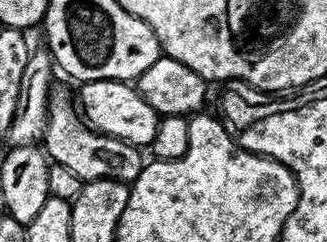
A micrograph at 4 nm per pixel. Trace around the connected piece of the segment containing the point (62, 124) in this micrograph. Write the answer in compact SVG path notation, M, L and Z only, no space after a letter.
M51 89L50 103L46 106L46 133L44 135L44 149L53 165L69 168L76 172L83 182L100 180L101 178L117 178L119 182L132 184L140 176L144 165L143 151L133 146L130 142L124 142L121 138L110 138L107 134L100 134L84 121L79 107L76 105L72 94L66 90Z

